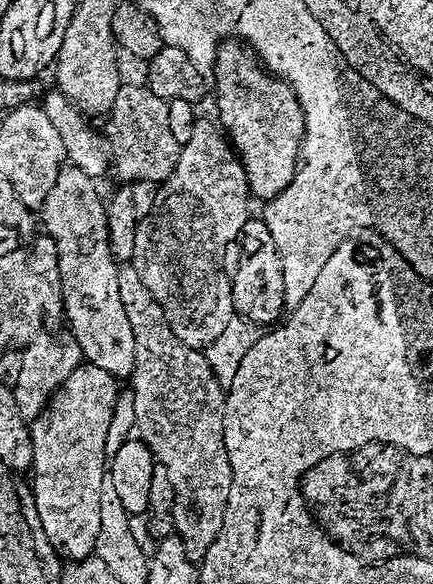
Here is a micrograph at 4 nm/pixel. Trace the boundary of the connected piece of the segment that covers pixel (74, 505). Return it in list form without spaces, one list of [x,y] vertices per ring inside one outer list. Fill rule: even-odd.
[[[82,362],[73,370],[70,378],[62,382],[62,386],[52,395],[44,411],[30,424],[32,430],[30,472],[31,476],[33,475],[30,487],[38,506],[38,518],[42,518],[42,530],[47,547],[49,549],[52,547],[58,555],[65,556],[63,559],[68,562],[85,560],[96,550],[96,539],[100,529],[102,482],[106,479],[106,453],[109,451],[108,443],[110,443],[108,431],[112,413],[117,407],[116,385],[118,380],[106,370]]]

